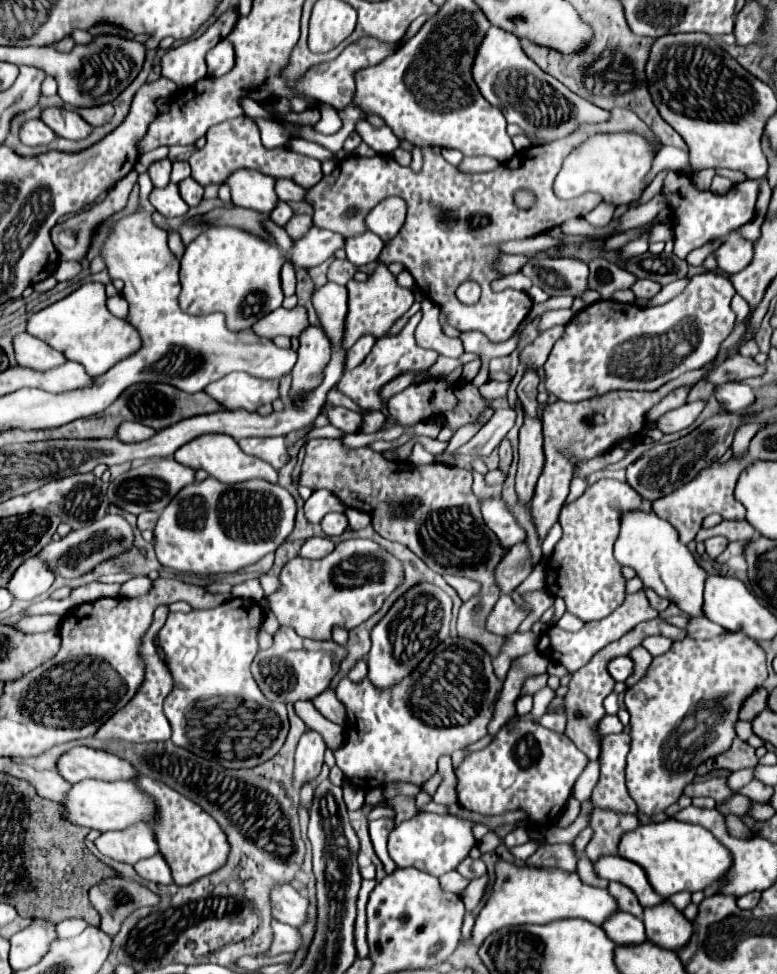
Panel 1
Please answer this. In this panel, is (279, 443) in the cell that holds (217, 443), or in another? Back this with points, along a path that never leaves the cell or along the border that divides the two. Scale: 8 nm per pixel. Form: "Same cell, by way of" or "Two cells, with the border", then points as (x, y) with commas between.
Two cells, with the border (238, 441), (240, 448), (246, 454), (261, 458), (278, 471)

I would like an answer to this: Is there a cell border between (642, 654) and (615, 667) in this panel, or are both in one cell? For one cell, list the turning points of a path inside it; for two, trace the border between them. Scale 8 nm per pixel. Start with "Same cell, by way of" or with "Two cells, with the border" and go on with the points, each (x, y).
Two cells, with the border (625, 682), (632, 675), (634, 667), (634, 663), (632, 662), (632, 660), (628, 658), (628, 655)

